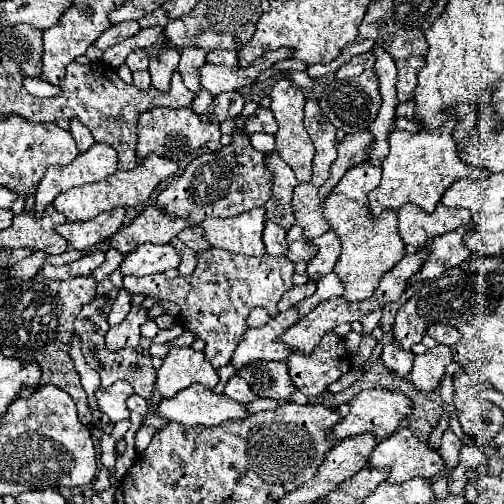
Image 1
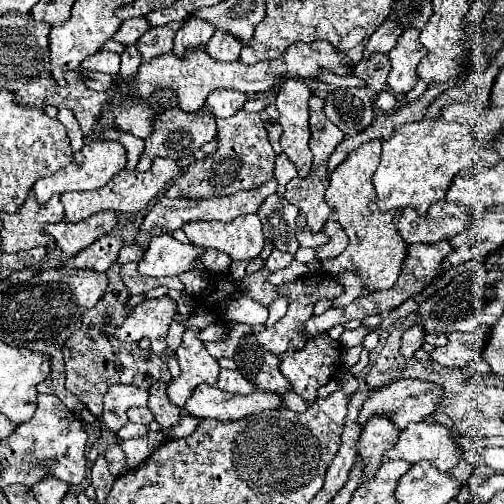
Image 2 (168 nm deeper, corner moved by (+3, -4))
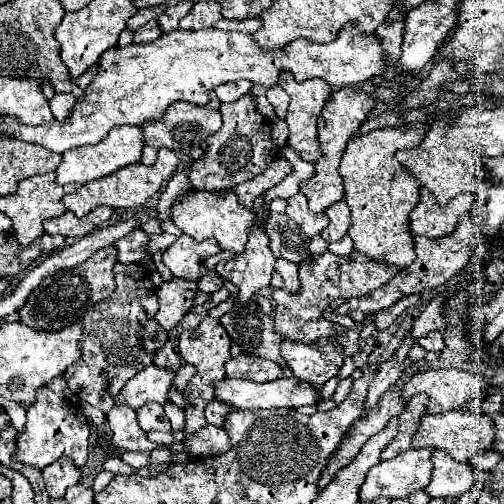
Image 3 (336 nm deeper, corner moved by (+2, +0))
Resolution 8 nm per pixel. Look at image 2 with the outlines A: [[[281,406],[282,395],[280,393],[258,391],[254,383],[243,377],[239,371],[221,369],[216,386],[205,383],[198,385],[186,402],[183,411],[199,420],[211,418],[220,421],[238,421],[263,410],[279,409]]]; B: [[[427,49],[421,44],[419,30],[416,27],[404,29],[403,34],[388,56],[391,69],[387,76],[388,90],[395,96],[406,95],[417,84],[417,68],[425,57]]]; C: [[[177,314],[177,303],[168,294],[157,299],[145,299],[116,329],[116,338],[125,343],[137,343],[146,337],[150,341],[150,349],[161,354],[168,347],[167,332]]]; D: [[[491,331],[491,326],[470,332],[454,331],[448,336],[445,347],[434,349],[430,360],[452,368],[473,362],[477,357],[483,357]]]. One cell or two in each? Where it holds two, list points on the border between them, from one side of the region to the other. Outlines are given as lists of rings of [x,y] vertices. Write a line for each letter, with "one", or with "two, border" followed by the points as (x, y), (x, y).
A: two, border (215, 386), (238, 394), (247, 394), (255, 390)
B: one
C: one
D: one

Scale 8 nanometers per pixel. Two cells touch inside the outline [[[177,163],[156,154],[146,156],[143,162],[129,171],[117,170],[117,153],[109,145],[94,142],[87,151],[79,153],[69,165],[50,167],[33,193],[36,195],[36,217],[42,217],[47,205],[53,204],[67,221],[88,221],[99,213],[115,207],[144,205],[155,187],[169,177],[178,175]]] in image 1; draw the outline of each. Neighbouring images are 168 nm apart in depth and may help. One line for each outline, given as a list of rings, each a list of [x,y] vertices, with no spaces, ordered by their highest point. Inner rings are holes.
[[[94,142],[87,151],[79,153],[77,157],[69,165],[64,166],[52,166],[50,167],[42,179],[40,179],[38,186],[34,189],[33,193],[36,195],[36,208],[34,214],[36,217],[42,217],[47,205],[51,205],[54,202],[55,197],[73,189],[74,187],[80,187],[85,184],[92,184],[102,181],[113,175],[117,170],[117,153],[109,145],[100,144]]]
[[[156,154],[146,156],[143,162],[129,171],[119,171],[100,182],[74,187],[55,197],[53,206],[58,213],[63,213],[67,221],[88,221],[99,213],[112,211],[115,207],[138,207],[144,205],[155,187],[169,177],[178,175],[177,163]]]

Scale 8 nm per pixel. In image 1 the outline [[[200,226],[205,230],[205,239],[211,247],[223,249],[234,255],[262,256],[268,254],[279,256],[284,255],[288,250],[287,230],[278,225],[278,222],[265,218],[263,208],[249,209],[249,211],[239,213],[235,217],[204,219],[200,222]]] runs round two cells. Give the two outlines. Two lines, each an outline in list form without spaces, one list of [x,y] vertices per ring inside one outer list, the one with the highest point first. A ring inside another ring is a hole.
[[[263,208],[249,209],[235,217],[208,218],[200,222],[205,230],[205,239],[211,247],[223,249],[234,255],[262,256],[266,254],[263,242],[263,229],[265,225],[265,210]]]
[[[265,218],[263,242],[266,254],[272,256],[284,255],[288,250],[286,234],[287,230],[278,225],[278,222],[269,221],[269,219]]]

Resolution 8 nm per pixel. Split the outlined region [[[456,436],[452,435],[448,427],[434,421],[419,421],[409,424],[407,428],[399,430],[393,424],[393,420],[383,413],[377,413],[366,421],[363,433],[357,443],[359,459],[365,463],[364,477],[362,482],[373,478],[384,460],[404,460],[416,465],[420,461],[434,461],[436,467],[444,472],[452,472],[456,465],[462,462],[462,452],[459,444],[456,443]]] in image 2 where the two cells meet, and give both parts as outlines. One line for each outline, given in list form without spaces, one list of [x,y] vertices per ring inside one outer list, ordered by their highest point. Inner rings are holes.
[[[377,413],[366,421],[363,433],[357,443],[359,459],[365,463],[362,482],[373,478],[384,463],[385,453],[395,447],[401,430],[393,420],[383,413]]]
[[[419,421],[409,424],[401,430],[397,444],[385,453],[386,460],[404,460],[416,465],[420,461],[434,461],[436,467],[444,472],[452,472],[456,465],[462,462],[462,452],[459,444],[456,443],[456,436],[452,435],[448,427],[434,421]]]

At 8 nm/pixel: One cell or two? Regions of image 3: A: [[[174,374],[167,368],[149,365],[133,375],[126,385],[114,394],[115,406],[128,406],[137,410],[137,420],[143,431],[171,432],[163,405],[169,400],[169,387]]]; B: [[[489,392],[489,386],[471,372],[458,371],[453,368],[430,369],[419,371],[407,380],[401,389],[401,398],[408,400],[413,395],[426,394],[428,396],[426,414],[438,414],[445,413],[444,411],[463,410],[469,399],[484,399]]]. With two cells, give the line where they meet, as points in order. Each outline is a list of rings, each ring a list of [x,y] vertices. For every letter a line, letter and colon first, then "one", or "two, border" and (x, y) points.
A: two, border (162, 406), (158, 402), (151, 401), (136, 409)
B: one

